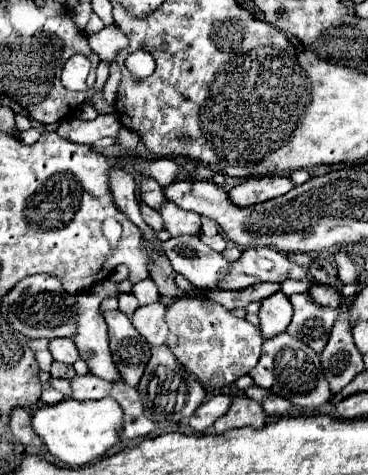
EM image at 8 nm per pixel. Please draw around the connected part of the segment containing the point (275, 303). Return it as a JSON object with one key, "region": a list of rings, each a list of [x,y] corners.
{"region":[[[281,292],[261,300],[259,328],[261,328],[263,338],[273,338],[273,336],[285,332],[291,322],[291,316],[293,316],[293,306],[291,306],[289,298],[283,296]]]}

